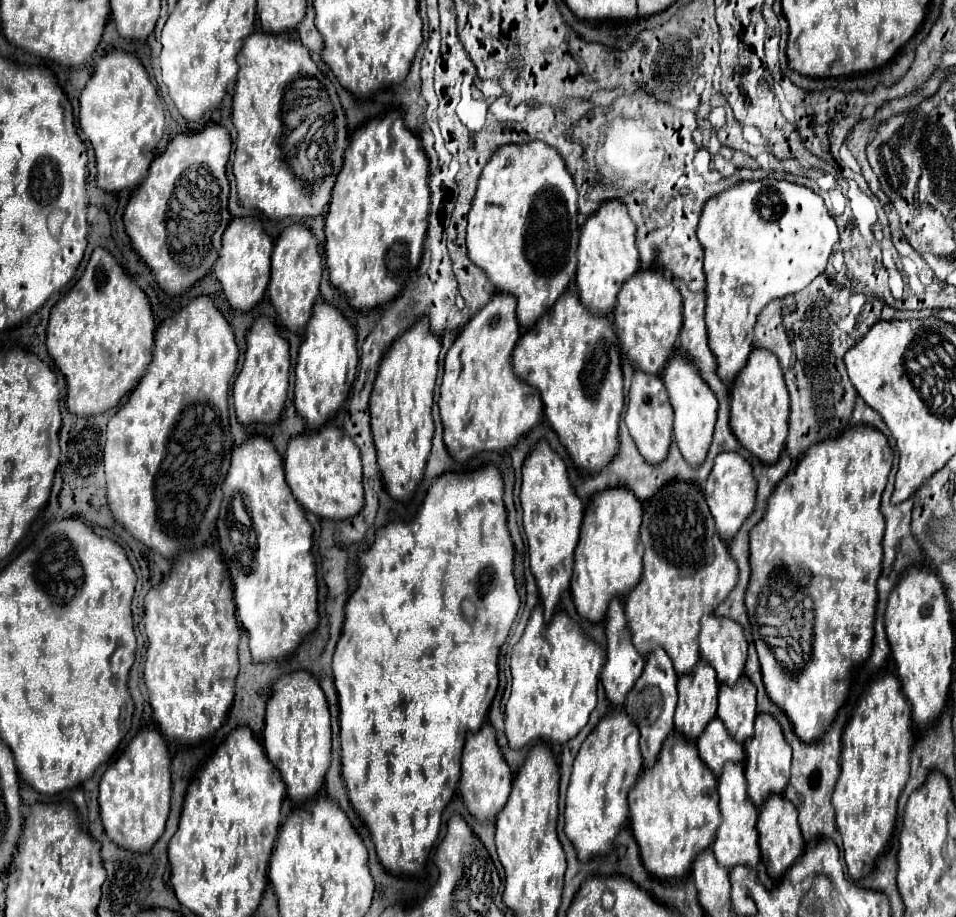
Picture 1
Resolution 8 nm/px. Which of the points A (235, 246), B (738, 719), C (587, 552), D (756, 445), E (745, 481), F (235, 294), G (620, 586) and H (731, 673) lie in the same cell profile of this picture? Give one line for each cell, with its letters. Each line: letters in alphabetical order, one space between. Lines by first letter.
A F
B
C G
D
E
H

